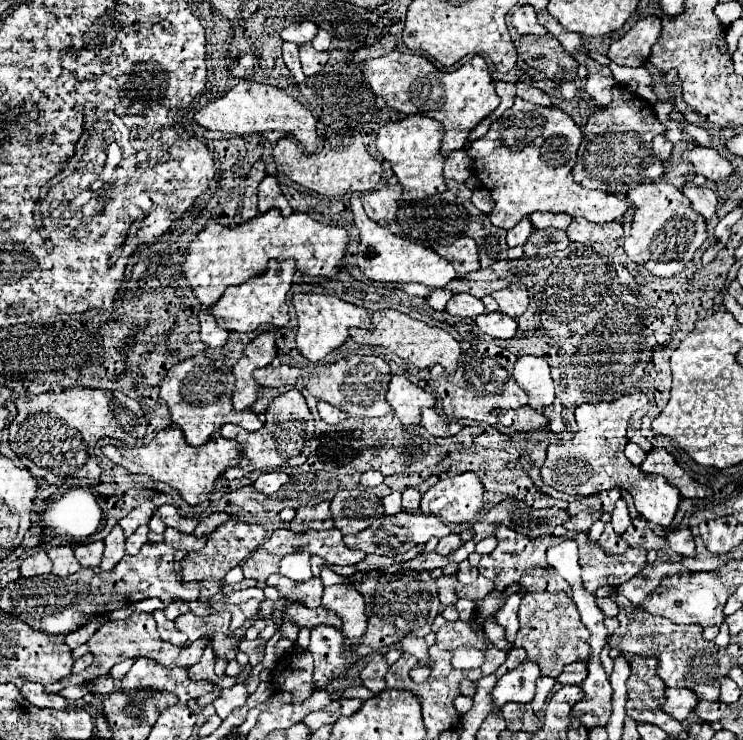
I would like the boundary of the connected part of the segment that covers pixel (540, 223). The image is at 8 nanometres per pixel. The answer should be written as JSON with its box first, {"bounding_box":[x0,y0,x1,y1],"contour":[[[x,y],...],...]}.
{"bounding_box":[529,212,571,230],"contour":[[[535,212],[529,216],[529,220],[533,222],[535,228],[563,228],[567,230],[567,226],[571,224],[571,216],[567,214],[549,214],[549,212]]]}

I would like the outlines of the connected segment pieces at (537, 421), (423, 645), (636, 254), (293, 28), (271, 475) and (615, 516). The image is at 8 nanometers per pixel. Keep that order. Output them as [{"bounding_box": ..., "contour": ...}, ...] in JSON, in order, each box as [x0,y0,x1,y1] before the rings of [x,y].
[{"bounding_box":[497,406,549,432],"contour":[[[521,406],[517,410],[499,410],[497,418],[499,418],[499,424],[521,432],[539,430],[549,424],[549,420],[541,412],[533,410],[531,406]]]},{"bounding_box":[401,632,435,660],"contour":[[[431,632],[425,638],[403,638],[401,640],[401,650],[403,652],[409,652],[417,660],[425,660],[427,658],[427,650],[433,644],[435,644],[435,634]]]},{"bounding_box":[623,182,707,274],"contour":[[[669,182],[637,184],[627,192],[627,198],[635,206],[631,236],[623,244],[627,256],[651,270],[651,274],[679,274],[707,240],[703,216],[697,214],[683,192]]]},{"bounding_box":[281,22,317,46],"contour":[[[299,22],[299,24],[291,24],[281,32],[281,38],[287,42],[295,42],[297,46],[311,42],[317,36],[317,26],[313,22]]]},{"bounding_box":[253,472,291,496],"contour":[[[263,472],[255,482],[253,482],[253,488],[257,490],[257,492],[263,492],[265,496],[269,496],[269,494],[273,494],[273,492],[277,492],[283,484],[287,484],[291,480],[291,476],[289,474],[285,474],[285,472]]]},{"bounding_box":[611,498,631,534],"contour":[[[619,498],[615,502],[615,510],[611,512],[611,524],[617,534],[623,534],[627,530],[627,526],[631,524],[631,516],[629,516],[629,510],[627,510],[627,504],[623,498]]]}]

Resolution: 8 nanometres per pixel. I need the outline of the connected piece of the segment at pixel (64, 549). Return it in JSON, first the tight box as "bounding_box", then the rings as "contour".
{"bounding_box":[47,546,81,576],"contour":[[[55,546],[47,554],[53,562],[53,574],[57,574],[57,576],[69,576],[69,574],[75,574],[77,570],[81,570],[79,562],[73,556],[71,546]]]}

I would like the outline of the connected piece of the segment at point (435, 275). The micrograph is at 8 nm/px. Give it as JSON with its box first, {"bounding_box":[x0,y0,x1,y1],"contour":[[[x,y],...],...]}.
{"bounding_box":[351,194,455,288],"contour":[[[355,194],[351,198],[351,212],[355,216],[355,226],[359,228],[359,252],[357,252],[357,266],[359,270],[369,278],[377,282],[419,282],[429,288],[443,288],[455,278],[455,270],[449,260],[435,254],[431,248],[413,244],[409,240],[403,240],[395,234],[391,234],[387,228],[381,228],[377,222],[373,222],[363,206],[359,196]]]}

